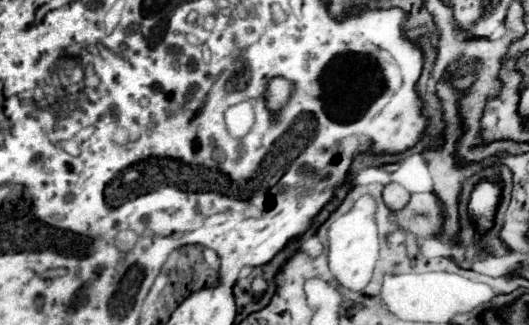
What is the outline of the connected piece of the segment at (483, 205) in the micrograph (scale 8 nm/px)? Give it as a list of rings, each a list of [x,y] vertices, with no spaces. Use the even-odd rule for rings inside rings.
[[[480,182],[472,190],[468,210],[470,210],[470,216],[476,220],[480,232],[486,232],[494,224],[494,214],[500,202],[500,192],[502,192],[502,186],[490,184],[490,182]]]

